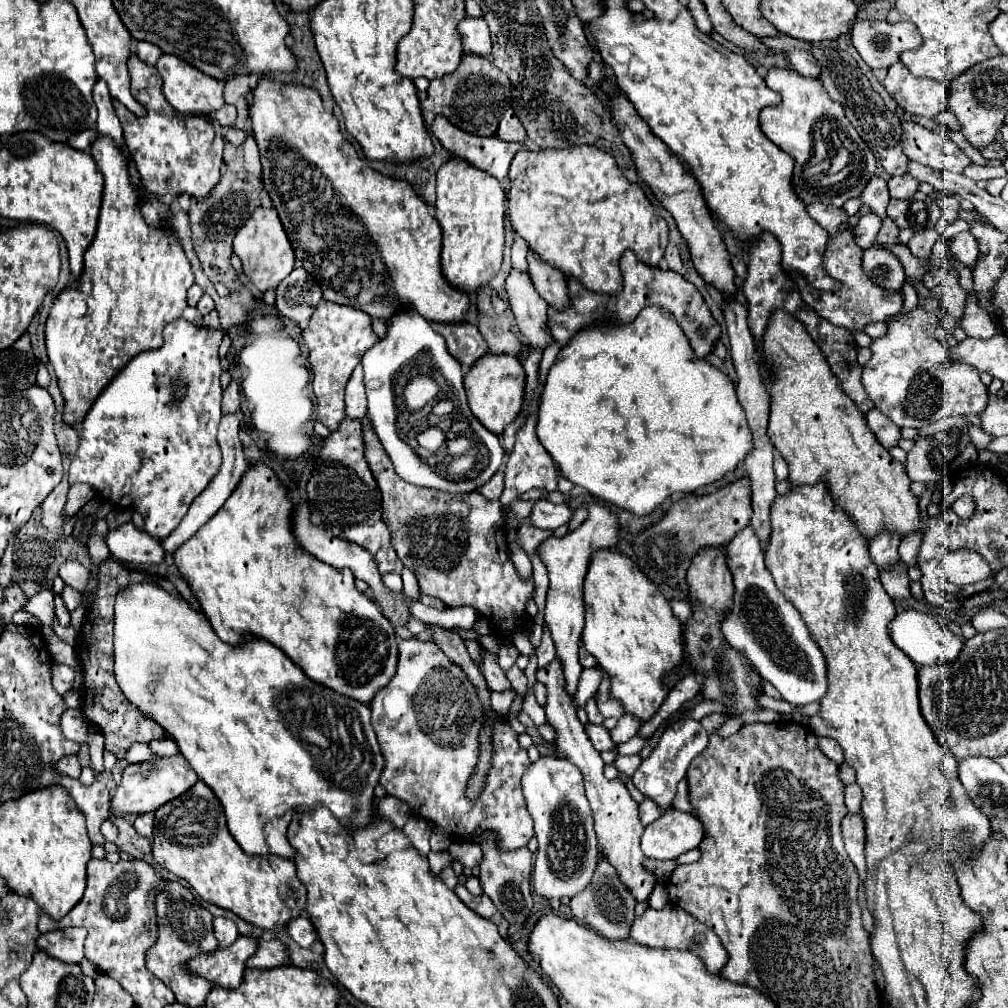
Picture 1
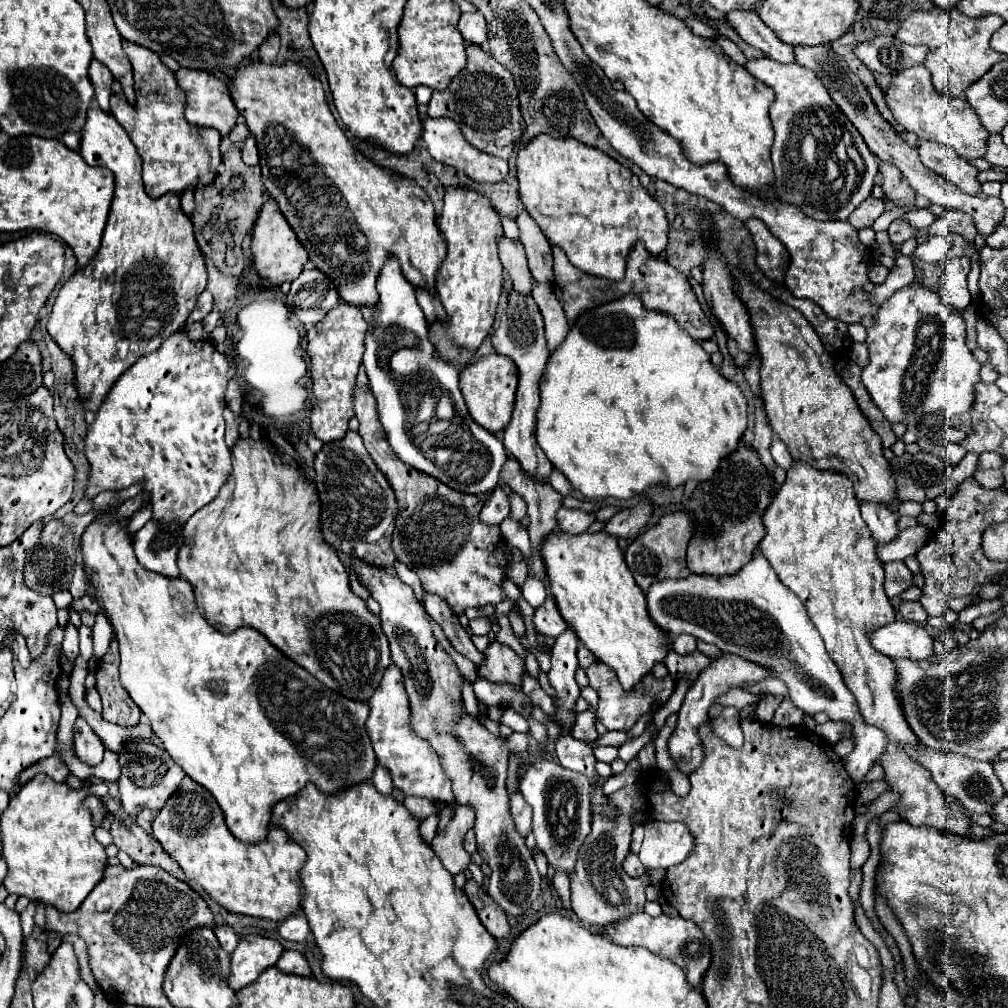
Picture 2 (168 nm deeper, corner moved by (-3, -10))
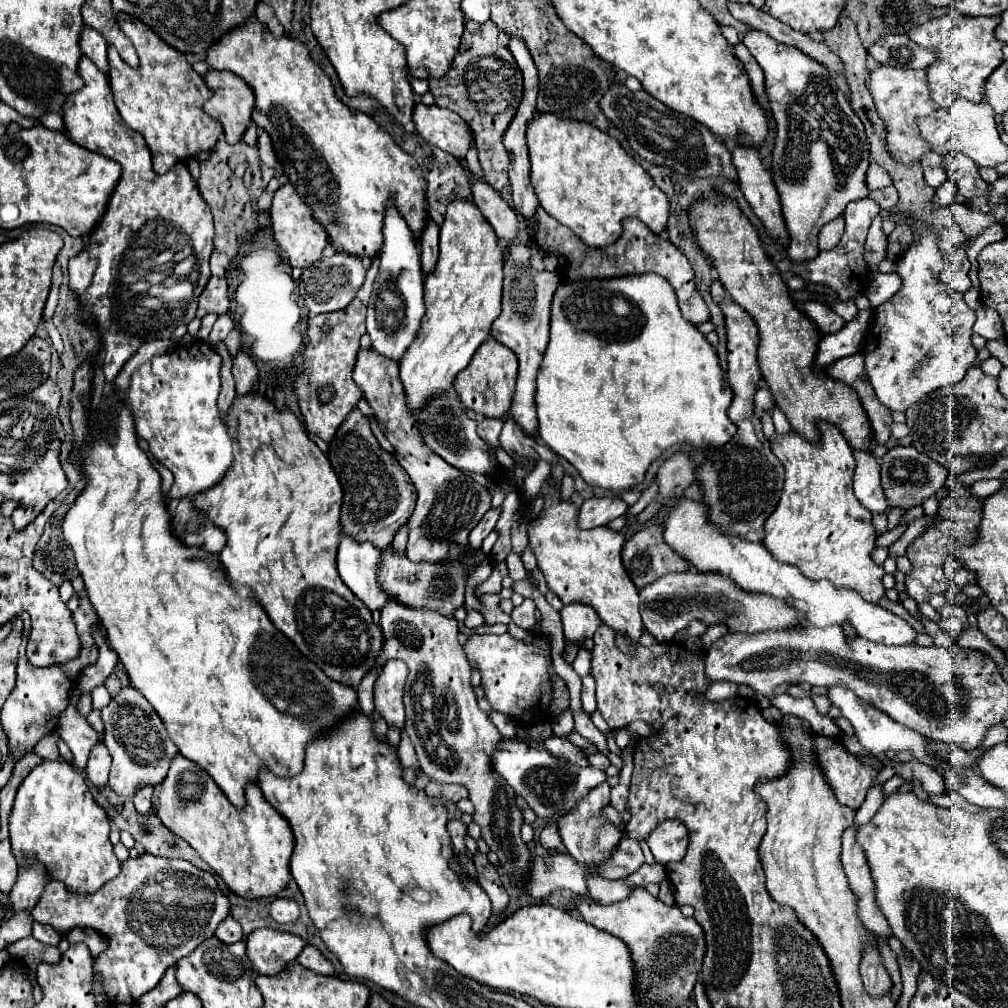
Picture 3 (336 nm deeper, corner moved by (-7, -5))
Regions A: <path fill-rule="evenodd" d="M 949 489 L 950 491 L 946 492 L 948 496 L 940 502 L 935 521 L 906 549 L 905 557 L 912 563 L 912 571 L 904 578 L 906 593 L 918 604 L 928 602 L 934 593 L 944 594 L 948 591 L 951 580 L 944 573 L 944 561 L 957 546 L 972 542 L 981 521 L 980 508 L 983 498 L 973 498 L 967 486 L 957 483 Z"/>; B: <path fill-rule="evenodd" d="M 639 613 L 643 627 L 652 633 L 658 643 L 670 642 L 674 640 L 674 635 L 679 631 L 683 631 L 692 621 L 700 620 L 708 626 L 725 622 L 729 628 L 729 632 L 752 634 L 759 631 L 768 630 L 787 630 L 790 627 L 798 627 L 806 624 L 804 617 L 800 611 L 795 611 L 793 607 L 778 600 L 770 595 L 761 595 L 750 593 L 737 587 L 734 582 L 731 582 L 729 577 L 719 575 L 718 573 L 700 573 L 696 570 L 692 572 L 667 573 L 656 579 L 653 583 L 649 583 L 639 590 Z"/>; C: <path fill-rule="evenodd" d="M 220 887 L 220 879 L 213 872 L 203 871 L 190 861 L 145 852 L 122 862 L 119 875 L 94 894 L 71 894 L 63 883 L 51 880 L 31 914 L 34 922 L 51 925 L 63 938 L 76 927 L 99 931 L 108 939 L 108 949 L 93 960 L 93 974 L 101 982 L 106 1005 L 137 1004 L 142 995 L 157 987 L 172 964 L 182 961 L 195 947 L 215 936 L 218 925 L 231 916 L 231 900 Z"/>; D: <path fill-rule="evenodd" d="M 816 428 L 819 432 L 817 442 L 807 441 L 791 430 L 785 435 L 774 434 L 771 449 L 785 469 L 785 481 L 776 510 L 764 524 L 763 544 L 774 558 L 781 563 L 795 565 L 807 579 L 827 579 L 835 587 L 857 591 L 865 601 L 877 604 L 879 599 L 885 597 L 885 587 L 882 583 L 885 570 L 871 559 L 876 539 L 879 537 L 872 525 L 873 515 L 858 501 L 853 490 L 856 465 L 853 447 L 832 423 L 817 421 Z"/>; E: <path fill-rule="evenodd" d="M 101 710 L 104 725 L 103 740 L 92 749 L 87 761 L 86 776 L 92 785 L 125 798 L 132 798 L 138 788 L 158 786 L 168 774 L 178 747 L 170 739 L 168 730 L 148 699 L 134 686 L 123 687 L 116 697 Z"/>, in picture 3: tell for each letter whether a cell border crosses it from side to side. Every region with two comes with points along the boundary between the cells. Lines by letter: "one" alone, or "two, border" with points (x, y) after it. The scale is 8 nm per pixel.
A: one
B: one
C: one
D: one
E: two, border (101, 743), (106, 747), (110, 755), (108, 788)

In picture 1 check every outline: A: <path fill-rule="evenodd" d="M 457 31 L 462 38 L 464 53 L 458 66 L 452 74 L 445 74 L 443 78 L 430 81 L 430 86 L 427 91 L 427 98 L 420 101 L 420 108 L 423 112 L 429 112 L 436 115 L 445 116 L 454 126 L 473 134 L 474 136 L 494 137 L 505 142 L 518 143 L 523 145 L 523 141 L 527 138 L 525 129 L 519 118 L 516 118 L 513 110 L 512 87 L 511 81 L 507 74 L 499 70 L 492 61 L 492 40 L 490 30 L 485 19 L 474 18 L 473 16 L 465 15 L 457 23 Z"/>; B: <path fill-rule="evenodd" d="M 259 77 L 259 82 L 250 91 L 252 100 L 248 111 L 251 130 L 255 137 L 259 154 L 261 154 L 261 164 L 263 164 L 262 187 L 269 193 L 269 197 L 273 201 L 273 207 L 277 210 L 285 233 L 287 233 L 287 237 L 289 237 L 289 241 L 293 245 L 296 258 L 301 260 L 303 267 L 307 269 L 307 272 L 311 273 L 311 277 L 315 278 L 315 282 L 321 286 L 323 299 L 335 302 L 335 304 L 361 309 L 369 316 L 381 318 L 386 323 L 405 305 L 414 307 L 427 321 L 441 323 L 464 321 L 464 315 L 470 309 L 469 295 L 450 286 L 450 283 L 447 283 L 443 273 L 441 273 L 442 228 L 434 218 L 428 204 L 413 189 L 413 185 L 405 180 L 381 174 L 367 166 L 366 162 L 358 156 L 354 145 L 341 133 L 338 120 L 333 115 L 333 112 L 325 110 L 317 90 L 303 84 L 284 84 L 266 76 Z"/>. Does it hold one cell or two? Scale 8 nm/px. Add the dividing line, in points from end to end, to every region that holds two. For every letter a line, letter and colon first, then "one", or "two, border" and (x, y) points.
A: two, border (464, 52), (477, 54), (490, 58)
B: one

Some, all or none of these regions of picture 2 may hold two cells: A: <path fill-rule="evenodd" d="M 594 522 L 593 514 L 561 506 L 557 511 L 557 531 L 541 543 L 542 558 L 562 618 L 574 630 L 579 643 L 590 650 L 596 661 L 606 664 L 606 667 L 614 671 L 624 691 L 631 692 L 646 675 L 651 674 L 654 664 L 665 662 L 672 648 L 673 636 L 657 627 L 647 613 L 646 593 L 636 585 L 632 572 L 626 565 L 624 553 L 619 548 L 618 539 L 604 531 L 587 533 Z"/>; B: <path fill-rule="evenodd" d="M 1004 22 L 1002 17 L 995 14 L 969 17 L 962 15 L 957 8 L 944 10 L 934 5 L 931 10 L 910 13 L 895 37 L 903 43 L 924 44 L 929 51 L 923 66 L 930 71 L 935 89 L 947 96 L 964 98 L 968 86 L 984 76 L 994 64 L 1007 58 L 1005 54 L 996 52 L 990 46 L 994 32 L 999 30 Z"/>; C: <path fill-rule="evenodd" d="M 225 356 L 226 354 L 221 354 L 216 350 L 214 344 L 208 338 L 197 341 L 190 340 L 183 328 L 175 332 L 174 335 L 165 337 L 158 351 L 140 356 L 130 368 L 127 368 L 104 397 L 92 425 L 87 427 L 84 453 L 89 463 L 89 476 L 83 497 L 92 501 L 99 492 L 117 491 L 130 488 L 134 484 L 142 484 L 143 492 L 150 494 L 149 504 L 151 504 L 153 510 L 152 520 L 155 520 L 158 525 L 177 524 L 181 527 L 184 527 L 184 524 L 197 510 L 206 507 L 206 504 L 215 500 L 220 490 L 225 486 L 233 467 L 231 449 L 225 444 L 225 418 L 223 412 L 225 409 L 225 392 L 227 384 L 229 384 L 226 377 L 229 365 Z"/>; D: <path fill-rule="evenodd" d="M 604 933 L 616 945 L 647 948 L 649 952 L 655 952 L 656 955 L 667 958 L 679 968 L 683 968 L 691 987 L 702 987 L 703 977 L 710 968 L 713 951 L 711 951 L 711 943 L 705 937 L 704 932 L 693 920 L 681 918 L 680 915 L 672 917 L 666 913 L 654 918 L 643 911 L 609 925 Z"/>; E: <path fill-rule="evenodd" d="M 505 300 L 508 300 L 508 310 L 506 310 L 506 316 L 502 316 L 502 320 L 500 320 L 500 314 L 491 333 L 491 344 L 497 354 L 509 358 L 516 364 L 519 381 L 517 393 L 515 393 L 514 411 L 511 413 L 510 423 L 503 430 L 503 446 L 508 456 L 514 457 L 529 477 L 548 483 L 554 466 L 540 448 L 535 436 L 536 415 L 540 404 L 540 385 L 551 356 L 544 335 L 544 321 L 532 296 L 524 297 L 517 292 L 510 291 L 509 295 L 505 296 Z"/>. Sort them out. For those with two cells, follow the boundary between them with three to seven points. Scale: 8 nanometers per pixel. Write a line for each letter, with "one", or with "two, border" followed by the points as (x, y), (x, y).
A: two, border (557, 531), (570, 534), (586, 533)
B: one
C: one
D: one
E: one

